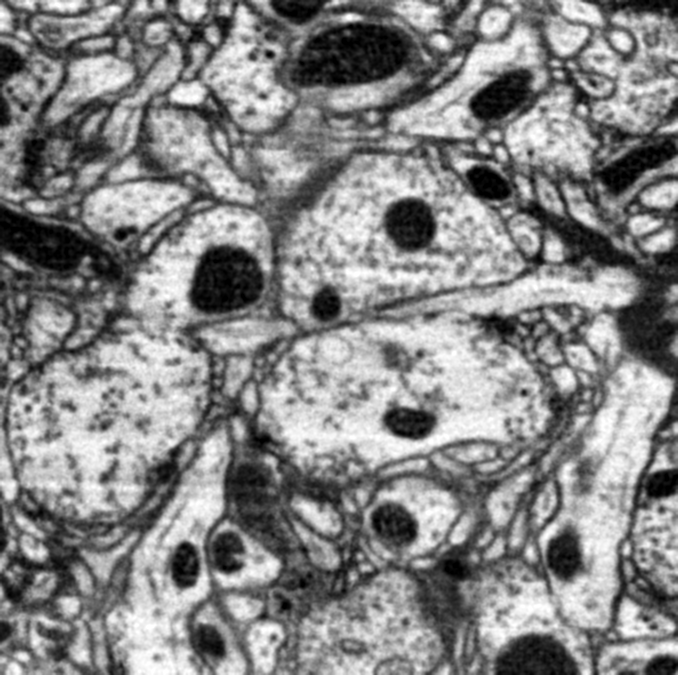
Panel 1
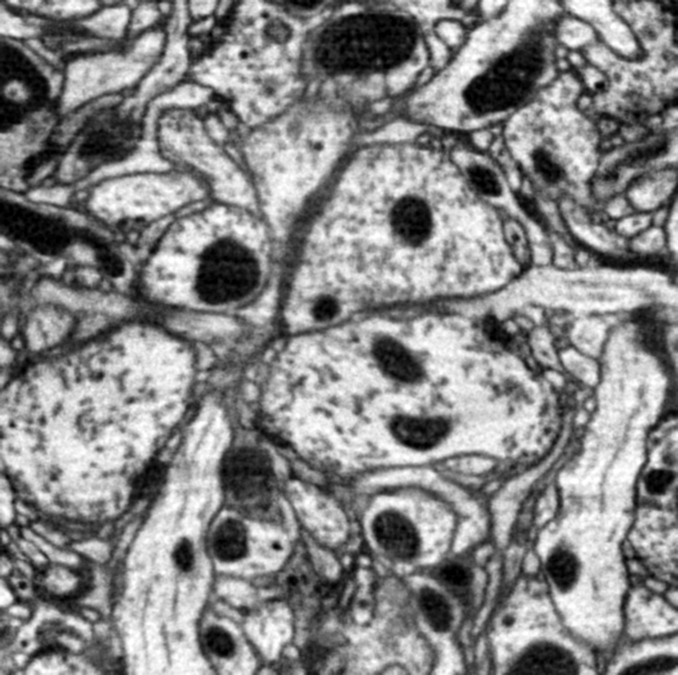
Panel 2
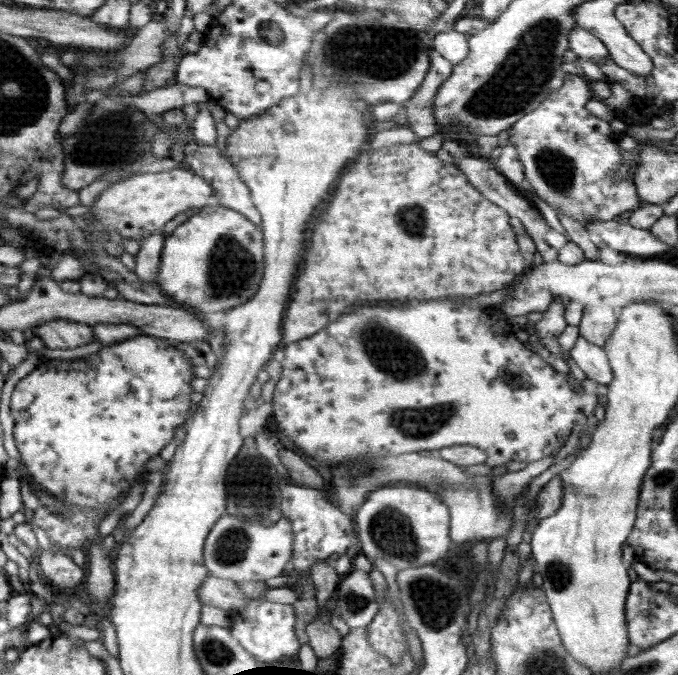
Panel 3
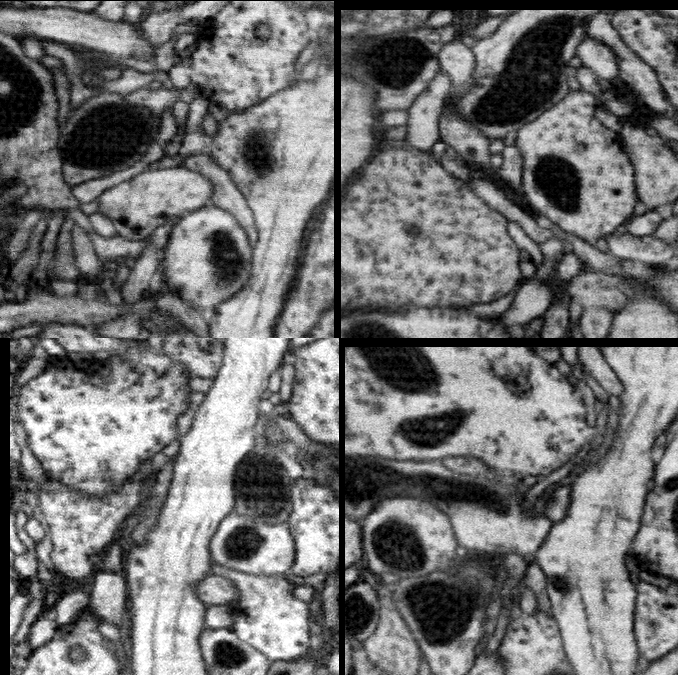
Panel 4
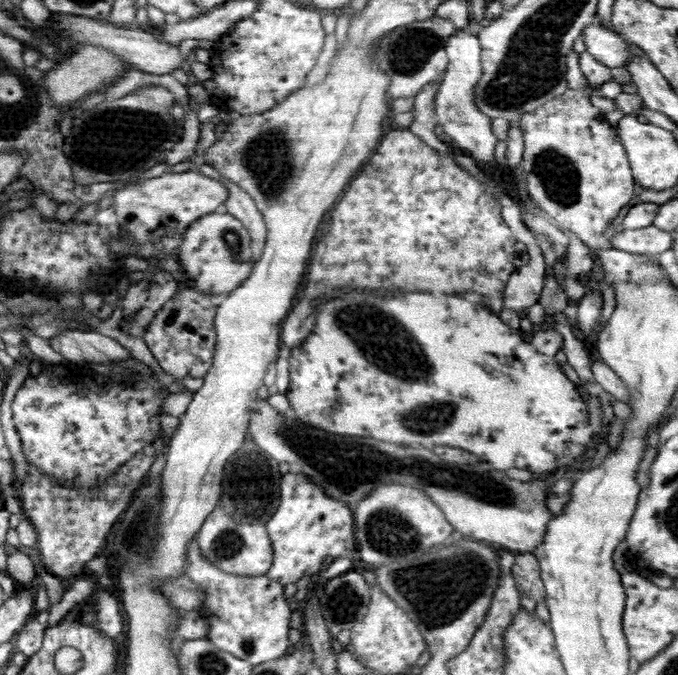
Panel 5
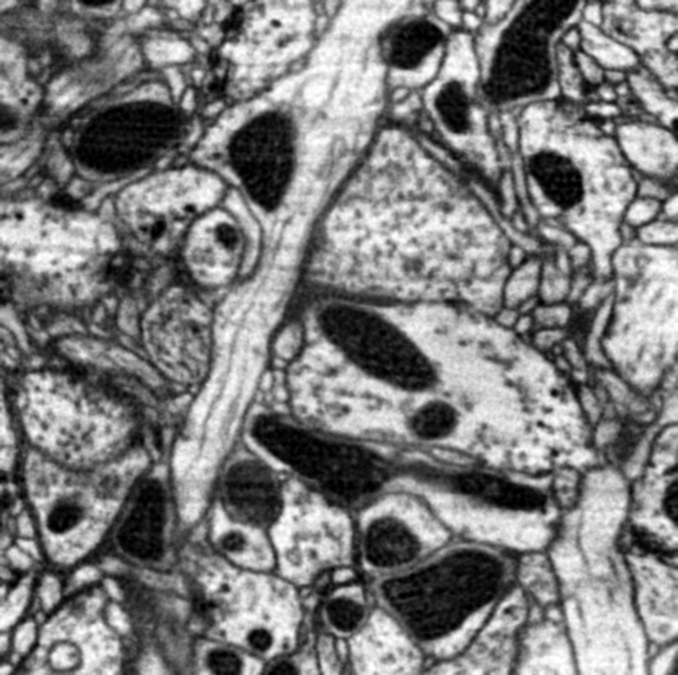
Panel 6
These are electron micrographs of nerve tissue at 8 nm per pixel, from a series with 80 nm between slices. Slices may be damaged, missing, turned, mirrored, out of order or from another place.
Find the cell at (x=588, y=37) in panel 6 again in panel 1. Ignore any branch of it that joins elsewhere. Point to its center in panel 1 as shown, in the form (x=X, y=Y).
(x=564, y=39)

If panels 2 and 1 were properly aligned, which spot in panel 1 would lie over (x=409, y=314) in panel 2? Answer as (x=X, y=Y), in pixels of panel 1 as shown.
(x=408, y=309)

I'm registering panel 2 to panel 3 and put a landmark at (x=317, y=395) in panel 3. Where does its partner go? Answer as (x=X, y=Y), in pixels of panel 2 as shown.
(x=318, y=391)

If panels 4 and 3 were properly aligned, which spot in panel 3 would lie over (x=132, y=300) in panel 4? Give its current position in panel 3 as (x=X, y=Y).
(x=138, y=300)

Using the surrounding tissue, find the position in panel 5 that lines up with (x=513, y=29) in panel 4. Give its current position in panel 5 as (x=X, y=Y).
(x=514, y=18)

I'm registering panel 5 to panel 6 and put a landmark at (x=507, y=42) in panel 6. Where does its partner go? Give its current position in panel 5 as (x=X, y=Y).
(x=514, y=45)

